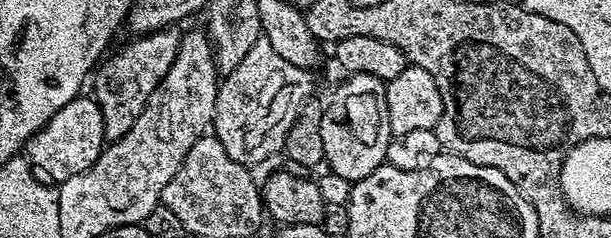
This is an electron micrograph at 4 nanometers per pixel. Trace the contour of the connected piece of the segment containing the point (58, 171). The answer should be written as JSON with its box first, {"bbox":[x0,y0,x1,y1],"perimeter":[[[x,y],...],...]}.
{"bbox":[26,94,105,182],"perimeter":[[[81,94],[66,102],[66,106],[62,106],[62,110],[58,110],[58,114],[54,114],[54,118],[50,118],[46,126],[42,126],[42,130],[38,130],[28,139],[26,155],[37,173],[45,177],[53,176],[48,178],[62,182],[94,166],[105,147],[102,110],[91,95]]]}

